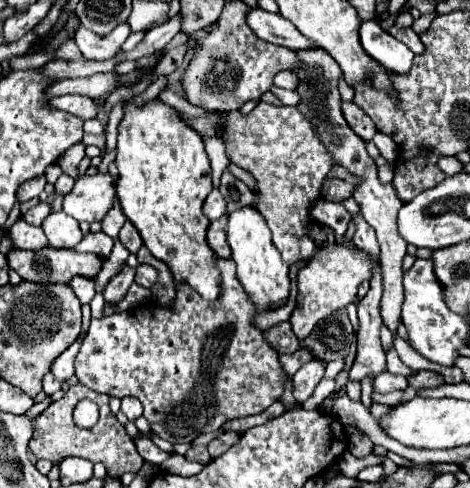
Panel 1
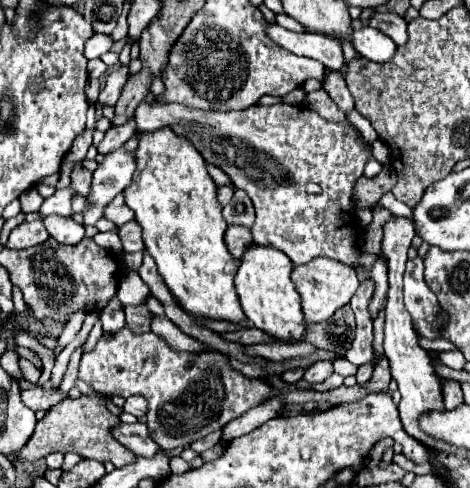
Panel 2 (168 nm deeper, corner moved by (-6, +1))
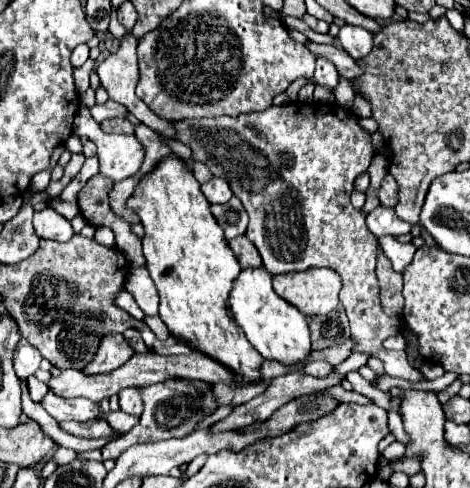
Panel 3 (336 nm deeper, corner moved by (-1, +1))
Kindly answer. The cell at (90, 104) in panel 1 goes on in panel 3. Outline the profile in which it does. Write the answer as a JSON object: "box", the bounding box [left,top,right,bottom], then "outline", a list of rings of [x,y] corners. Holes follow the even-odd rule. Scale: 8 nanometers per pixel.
{"box":[97,32,177,140],"outline":[[[127,32],[127,34],[119,40],[117,52],[109,54],[109,56],[97,66],[99,80],[101,80],[101,84],[105,86],[105,90],[109,92],[109,98],[115,100],[115,102],[119,102],[119,104],[123,104],[141,124],[149,126],[151,130],[155,130],[157,134],[161,134],[161,136],[165,136],[165,138],[177,140],[177,130],[175,130],[173,122],[159,118],[159,116],[157,116],[155,112],[151,112],[151,108],[149,108],[143,100],[139,100],[137,94],[135,94],[135,86],[137,86],[137,82],[139,82],[139,68],[137,68],[137,52],[135,52],[135,48],[137,48],[137,38],[135,38],[131,32]]]}

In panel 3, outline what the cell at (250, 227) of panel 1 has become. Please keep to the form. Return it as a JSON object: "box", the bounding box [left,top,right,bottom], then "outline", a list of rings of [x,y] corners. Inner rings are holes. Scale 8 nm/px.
{"box":[231,266,311,366],"outline":[[[263,266],[241,270],[239,280],[235,280],[235,288],[231,292],[231,310],[237,324],[243,328],[249,344],[265,360],[275,360],[283,366],[297,366],[307,362],[311,354],[307,318],[295,306],[275,296],[271,278],[273,276]]]}

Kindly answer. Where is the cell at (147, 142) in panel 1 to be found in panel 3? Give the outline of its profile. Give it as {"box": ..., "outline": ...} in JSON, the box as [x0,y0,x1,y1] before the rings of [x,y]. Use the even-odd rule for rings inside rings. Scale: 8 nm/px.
{"box":[127,160,263,388],"outline":[[[163,160],[163,164],[159,164],[159,168],[151,172],[151,176],[145,176],[139,182],[127,206],[139,214],[141,224],[145,228],[145,236],[143,236],[145,268],[149,270],[149,276],[155,282],[155,288],[159,294],[159,318],[167,324],[167,330],[175,338],[187,342],[193,350],[229,368],[235,376],[237,388],[261,382],[263,378],[261,378],[259,368],[263,364],[263,356],[259,356],[259,352],[251,348],[251,344],[243,336],[243,330],[237,326],[235,318],[229,314],[229,294],[231,294],[235,278],[241,272],[241,266],[235,260],[223,236],[223,230],[219,228],[217,220],[211,216],[209,202],[201,194],[201,188],[195,176],[187,172],[187,168],[179,164],[179,160]]]}

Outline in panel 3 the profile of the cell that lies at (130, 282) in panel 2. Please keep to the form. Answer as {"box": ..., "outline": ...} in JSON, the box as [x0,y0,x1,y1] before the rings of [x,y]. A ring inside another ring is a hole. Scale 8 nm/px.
{"box":[117,290,145,320],"outline":[[[123,290],[123,292],[119,294],[117,304],[119,304],[119,306],[125,310],[125,312],[129,312],[133,318],[137,318],[137,320],[143,320],[143,318],[145,318],[143,310],[137,306],[137,302],[133,300],[133,296],[131,296],[127,290]]]}

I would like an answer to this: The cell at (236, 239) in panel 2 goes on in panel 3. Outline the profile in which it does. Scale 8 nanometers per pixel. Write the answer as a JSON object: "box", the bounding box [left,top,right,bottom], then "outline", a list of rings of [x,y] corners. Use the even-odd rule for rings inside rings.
{"box":[229,236,261,268],"outline":[[[237,236],[235,240],[229,240],[229,246],[231,246],[235,258],[239,260],[241,268],[259,268],[261,266],[261,256],[259,256],[257,248],[245,236]]]}

